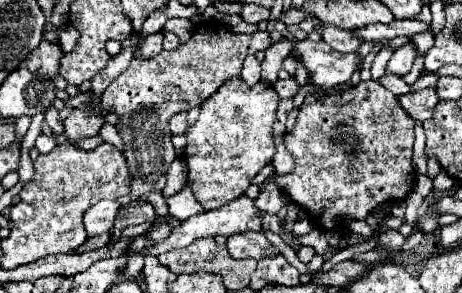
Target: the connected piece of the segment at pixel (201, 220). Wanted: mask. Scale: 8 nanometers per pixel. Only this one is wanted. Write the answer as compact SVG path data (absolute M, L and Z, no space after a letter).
M241 194L237 196L237 200L231 200L229 204L223 204L221 208L215 208L215 210L207 210L207 212L201 212L201 214L195 214L191 218L187 218L185 222L181 222L179 228L173 230L173 234L161 242L161 244L155 244L153 248L145 250L145 254L153 254L153 256L159 256L163 252L169 252L173 248L185 248L189 246L191 242L195 242L197 238L207 238L207 236L231 236L231 234L237 234L237 232L245 232L245 230L263 230L263 216L259 214L257 206L253 204L253 200L247 196L247 194Z

